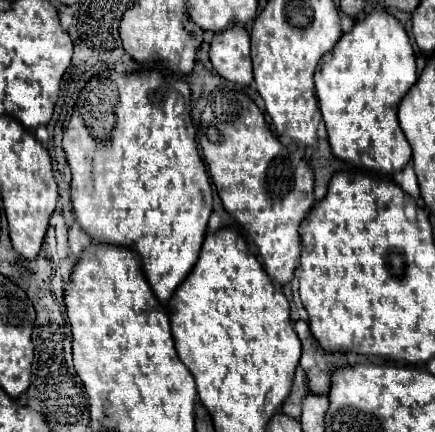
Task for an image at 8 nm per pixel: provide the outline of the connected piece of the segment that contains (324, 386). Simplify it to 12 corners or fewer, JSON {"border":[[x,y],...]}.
{"border":[[306,320],[300,366],[312,394],[328,394],[330,376],[346,366],[344,352],[324,352]]}

